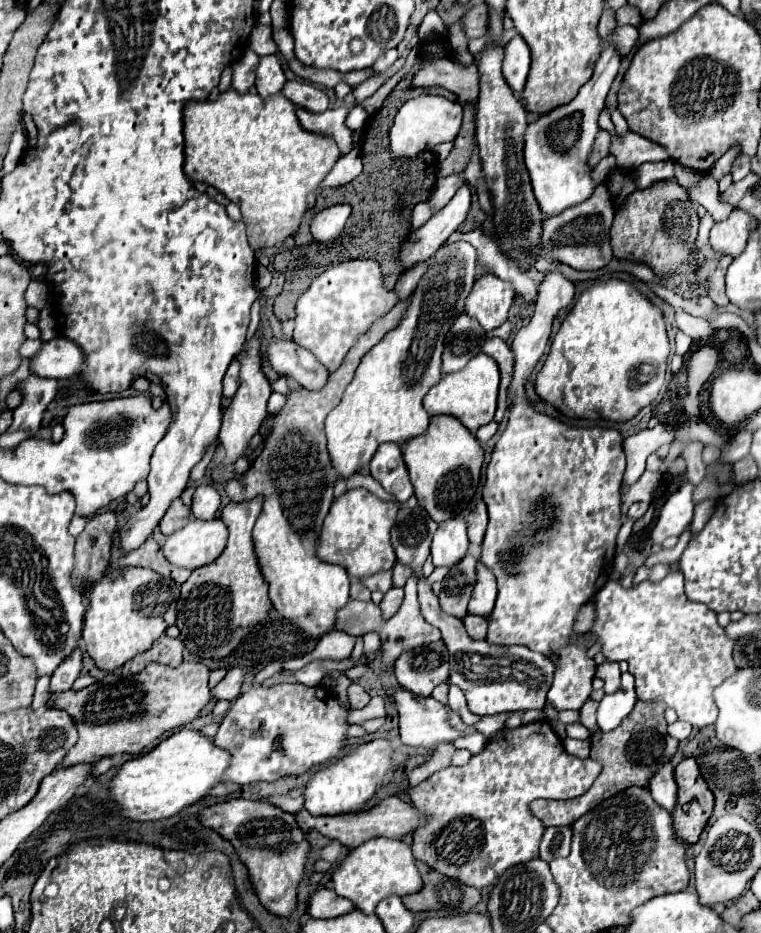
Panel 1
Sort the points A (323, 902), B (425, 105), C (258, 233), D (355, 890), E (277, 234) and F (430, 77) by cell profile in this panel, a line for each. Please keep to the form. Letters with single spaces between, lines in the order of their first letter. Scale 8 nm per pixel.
A
B
C E
D
F

